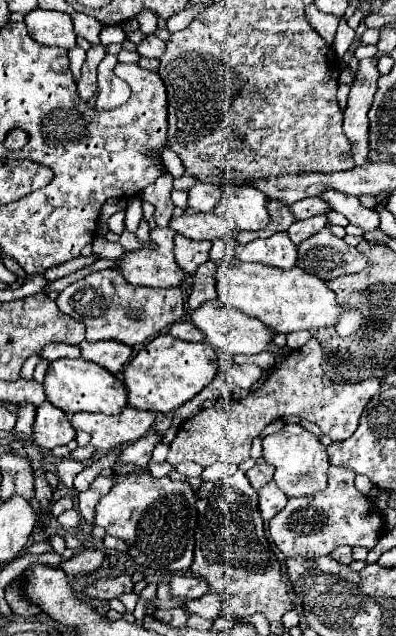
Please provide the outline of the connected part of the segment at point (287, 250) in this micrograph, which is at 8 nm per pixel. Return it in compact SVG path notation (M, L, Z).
M275 233L267 239L255 239L245 247L235 243L233 251L241 261L255 261L281 269L291 269L297 263L297 245L289 239L289 233Z

